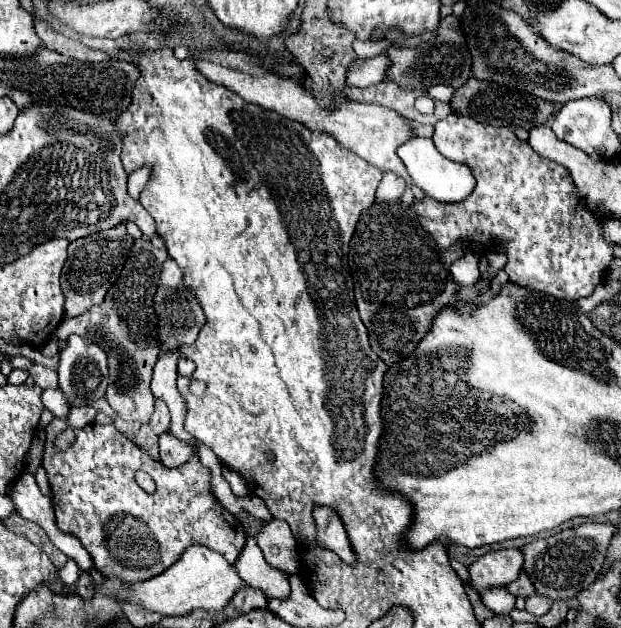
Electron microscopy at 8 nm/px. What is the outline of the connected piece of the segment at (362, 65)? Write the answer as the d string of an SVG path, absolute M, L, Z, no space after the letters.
M385 53L371 59L355 59L347 69L347 85L369 87L373 83L381 83L383 73L387 73L387 67L389 67L389 61Z

